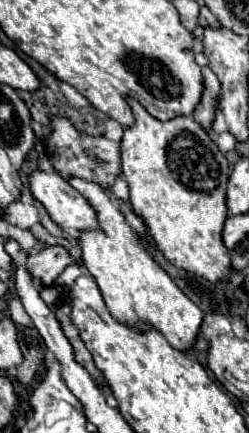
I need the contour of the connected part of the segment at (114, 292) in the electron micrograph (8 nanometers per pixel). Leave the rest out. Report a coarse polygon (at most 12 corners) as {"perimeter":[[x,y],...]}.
{"perimeter":[[99,184],[83,266],[111,316],[193,352],[205,312],[139,244]]}

